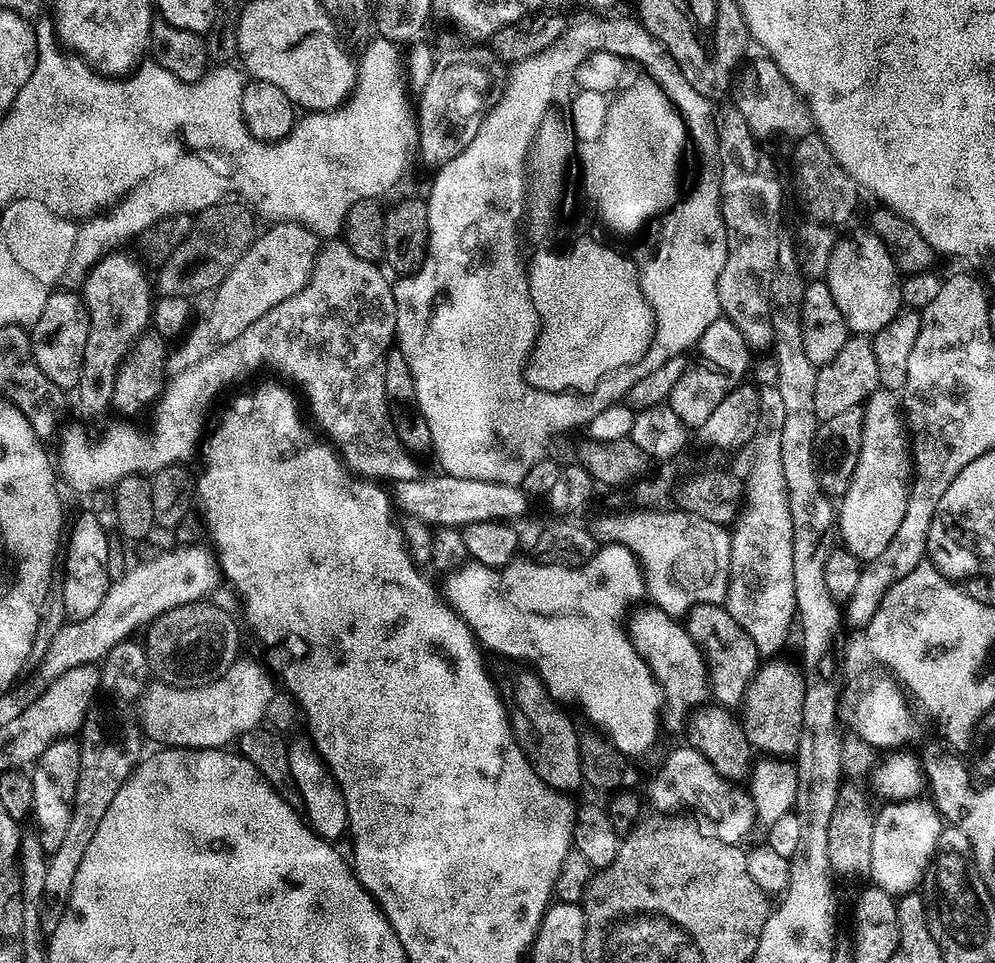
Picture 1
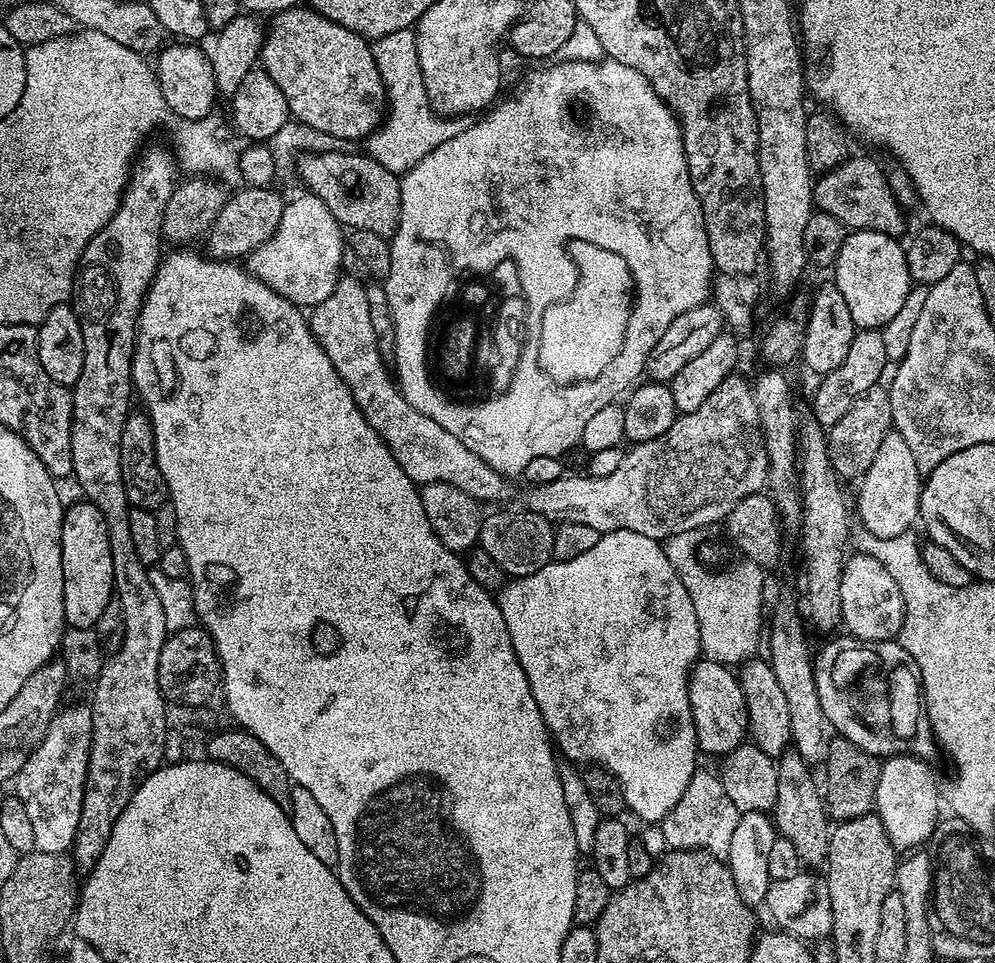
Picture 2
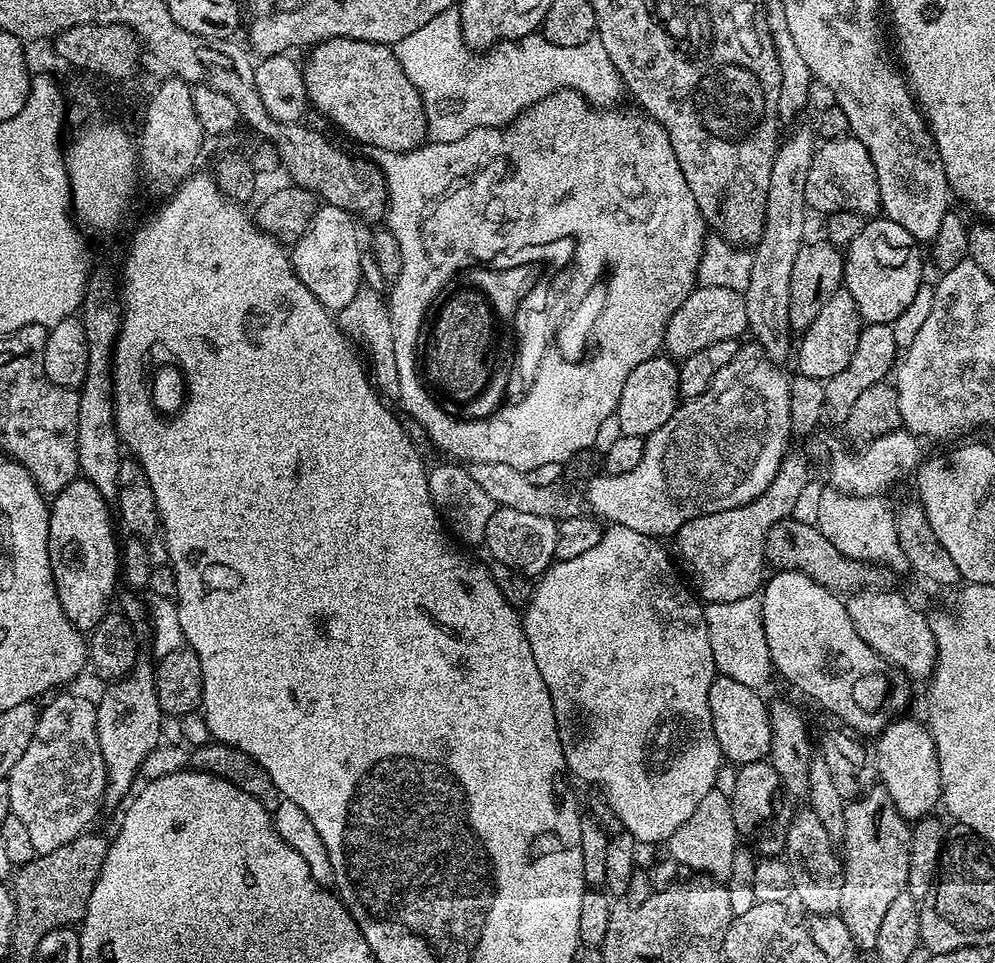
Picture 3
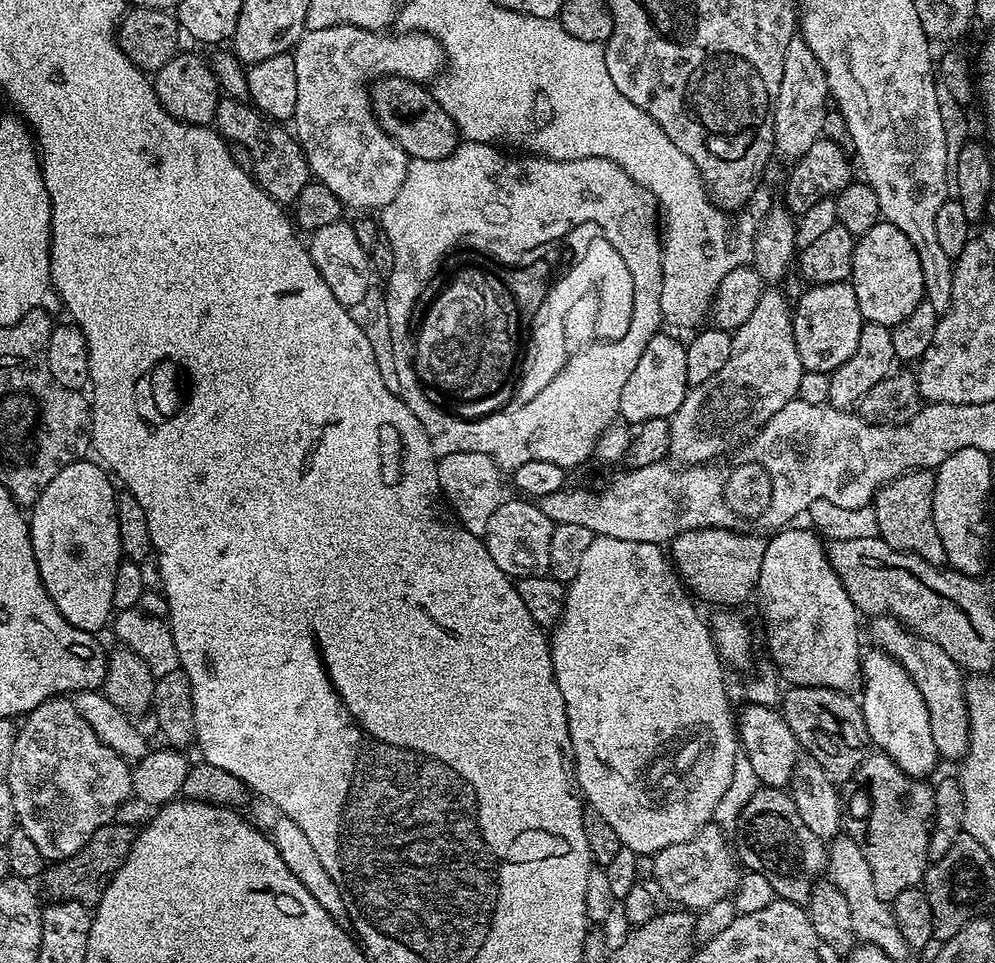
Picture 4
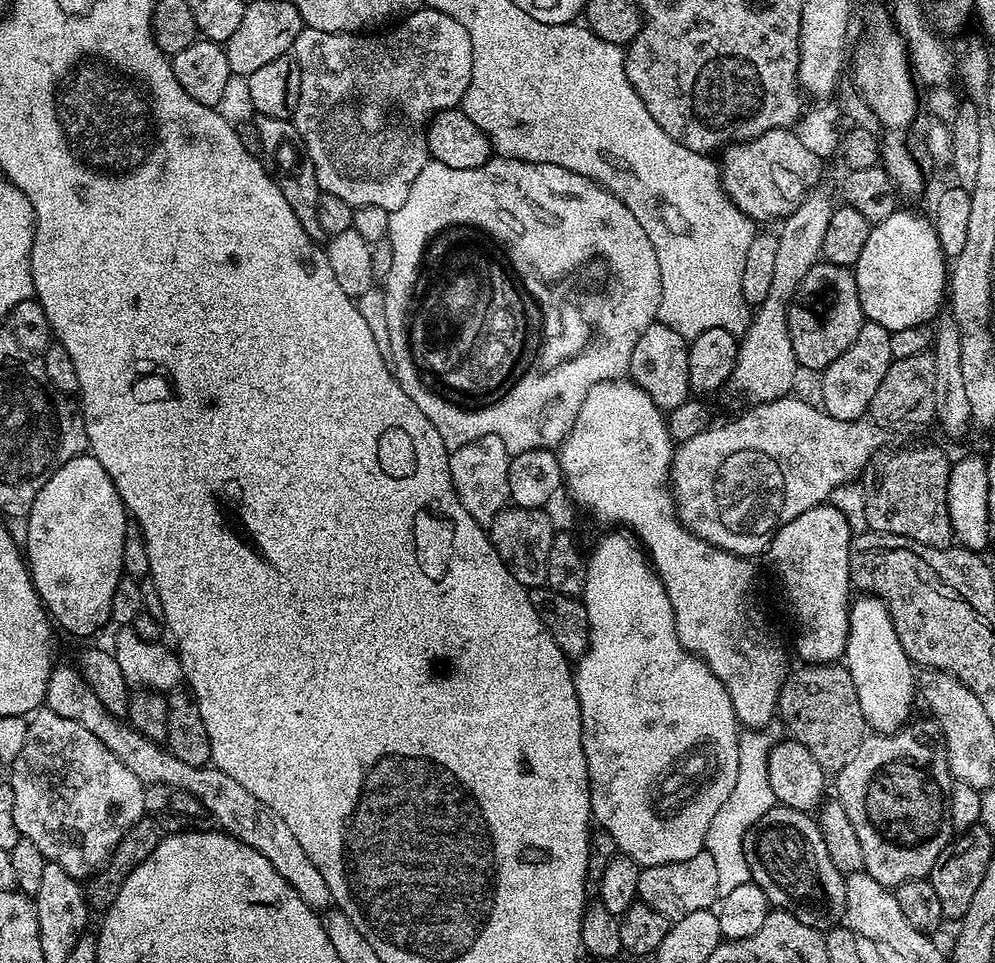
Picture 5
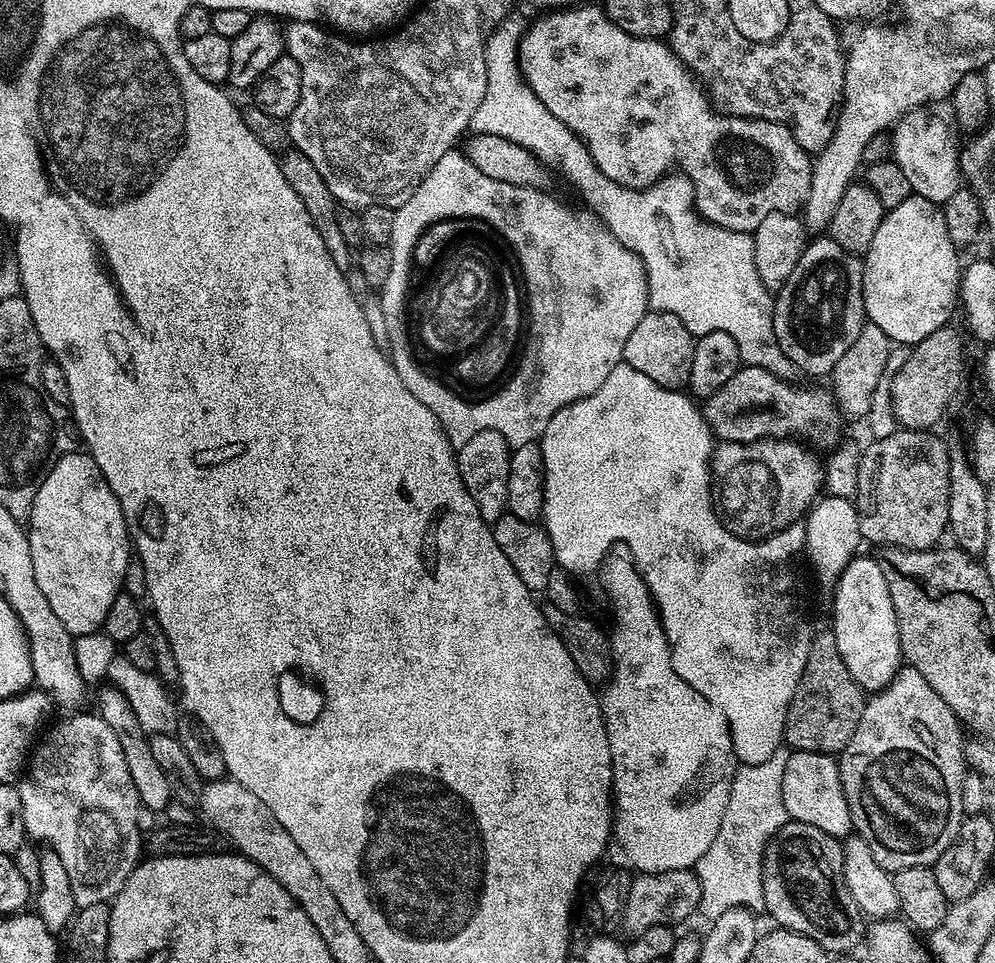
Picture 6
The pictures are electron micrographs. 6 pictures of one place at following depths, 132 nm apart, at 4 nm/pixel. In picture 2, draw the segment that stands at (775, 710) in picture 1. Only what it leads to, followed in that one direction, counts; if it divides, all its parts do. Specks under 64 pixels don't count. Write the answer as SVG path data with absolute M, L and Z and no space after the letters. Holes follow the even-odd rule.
M794 750L785 751L784 755L776 760L776 774L778 776L778 798L776 804L771 810L774 817L776 831L781 837L788 839L794 850L797 851L797 859L808 864L825 863L828 854L828 837L830 835L830 817L826 811L826 805L821 789L812 781L813 769L805 763L803 758Z

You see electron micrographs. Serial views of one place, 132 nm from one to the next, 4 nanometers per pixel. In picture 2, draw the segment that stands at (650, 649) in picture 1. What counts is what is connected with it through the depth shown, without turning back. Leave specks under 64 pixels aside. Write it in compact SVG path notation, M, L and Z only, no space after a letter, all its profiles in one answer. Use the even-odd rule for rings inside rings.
M705 658L696 661L688 674L688 702L696 728L696 746L701 753L709 752L723 758L730 750L745 743L748 717L739 679L723 664Z

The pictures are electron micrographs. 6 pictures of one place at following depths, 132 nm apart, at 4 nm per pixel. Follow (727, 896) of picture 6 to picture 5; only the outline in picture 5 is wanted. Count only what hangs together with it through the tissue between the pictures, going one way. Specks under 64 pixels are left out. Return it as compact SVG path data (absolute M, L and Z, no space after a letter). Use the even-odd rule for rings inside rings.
M768 730L741 731L738 742L738 779L734 782L734 790L730 790L730 798L726 798L718 814L714 814L714 822L710 822L710 830L706 834L704 846L710 858L714 858L721 897L751 881L750 866L744 853L744 835L754 827L758 818L762 818L762 814L766 814L766 810L777 807L774 790L770 790L768 770L768 752L774 743L774 736L770 733Z

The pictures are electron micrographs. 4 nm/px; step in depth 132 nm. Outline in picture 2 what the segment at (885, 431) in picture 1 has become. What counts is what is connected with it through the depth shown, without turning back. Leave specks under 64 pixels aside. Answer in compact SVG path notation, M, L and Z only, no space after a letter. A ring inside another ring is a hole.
M893 430L886 434L886 438L882 438L882 446L878 446L878 454L874 454L874 462L870 462L870 470L864 472L859 484L860 493L856 496L854 512L860 515L864 523L861 524L863 531L885 540L898 538L898 534L909 531L913 527L912 523L917 523L922 474L902 434Z

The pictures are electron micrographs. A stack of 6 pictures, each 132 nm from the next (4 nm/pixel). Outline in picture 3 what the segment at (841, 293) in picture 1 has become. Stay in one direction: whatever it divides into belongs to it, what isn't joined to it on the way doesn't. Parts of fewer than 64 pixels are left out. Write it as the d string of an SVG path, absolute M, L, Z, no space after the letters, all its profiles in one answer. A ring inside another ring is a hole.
M887 218L869 219L862 234L858 234L858 238L854 238L854 242L848 244L844 252L843 287L850 294L850 298L854 298L864 324L892 324L898 318L898 314L902 314L902 310L910 306L914 294L918 294L918 286L923 277L920 275L924 272L924 264L920 261L920 248L921 245L907 230L902 230L898 222Z

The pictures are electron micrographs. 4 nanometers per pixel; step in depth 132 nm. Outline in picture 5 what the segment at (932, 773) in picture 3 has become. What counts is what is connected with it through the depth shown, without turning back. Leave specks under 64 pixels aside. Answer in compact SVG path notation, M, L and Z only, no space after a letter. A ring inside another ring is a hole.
M871 594L856 599L848 609L848 641L843 659L854 678L854 690L858 690L858 706L862 706L864 720L873 733L899 732L909 723L912 703L918 700L918 676L906 650L902 650L902 642L898 642L887 606Z

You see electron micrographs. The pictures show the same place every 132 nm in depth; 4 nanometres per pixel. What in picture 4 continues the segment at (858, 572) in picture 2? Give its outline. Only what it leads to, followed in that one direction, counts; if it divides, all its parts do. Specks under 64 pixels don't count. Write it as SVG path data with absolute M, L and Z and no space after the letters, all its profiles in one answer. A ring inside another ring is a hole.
M878 616L871 621L872 640L879 651L894 658L914 678L914 686L922 690L926 710L930 714L930 735L934 738L937 757L963 761L968 753L970 734L968 733L968 698L966 676L960 665L934 642L908 631L900 621L892 616Z

